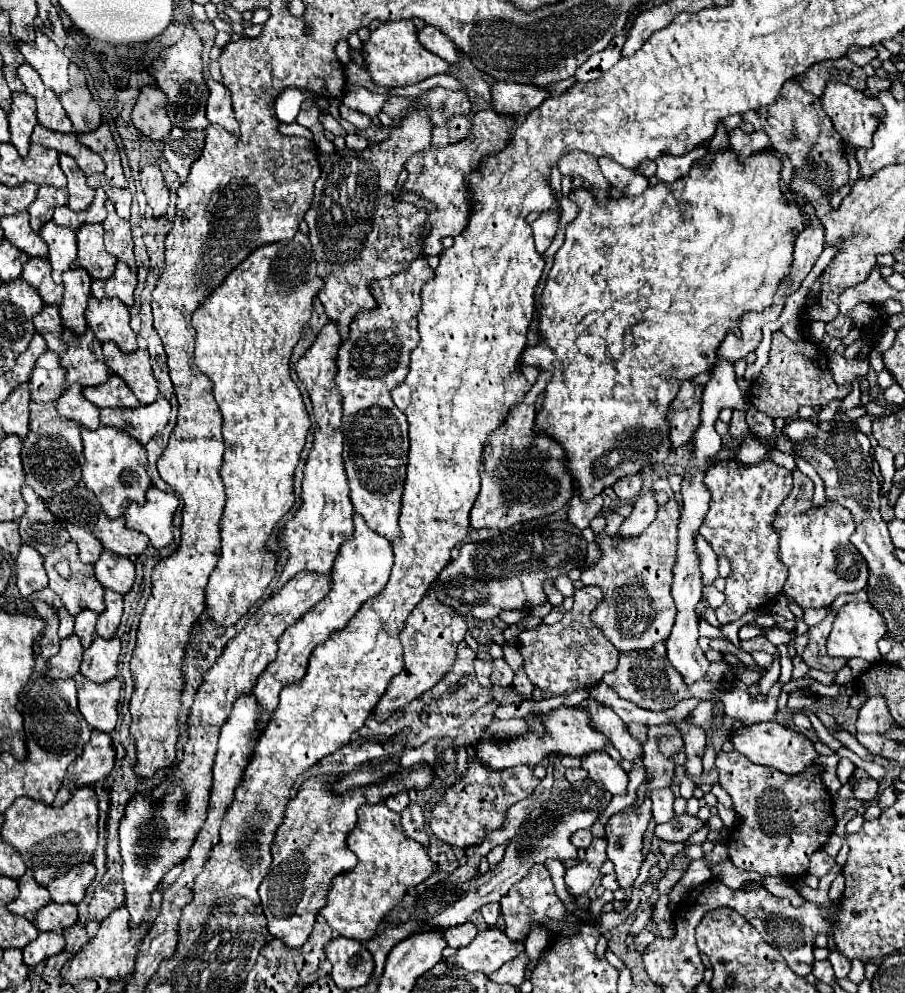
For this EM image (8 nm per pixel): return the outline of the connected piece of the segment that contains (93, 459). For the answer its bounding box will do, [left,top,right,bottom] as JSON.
[82,427,150,519]

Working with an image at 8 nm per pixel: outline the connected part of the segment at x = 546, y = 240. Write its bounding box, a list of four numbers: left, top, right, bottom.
[532,213,558,253]

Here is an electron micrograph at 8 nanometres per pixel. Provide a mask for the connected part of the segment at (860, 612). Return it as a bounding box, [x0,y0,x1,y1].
[828,601,886,663]

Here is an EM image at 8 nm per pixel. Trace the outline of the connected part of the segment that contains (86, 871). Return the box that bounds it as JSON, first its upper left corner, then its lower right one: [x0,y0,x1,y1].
[48,863,96,905]

